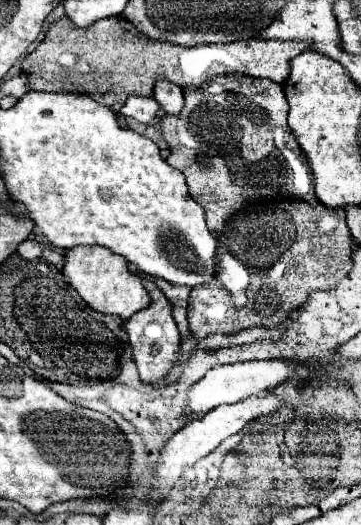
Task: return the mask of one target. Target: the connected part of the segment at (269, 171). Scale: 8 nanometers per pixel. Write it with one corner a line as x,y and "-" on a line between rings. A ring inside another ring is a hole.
219,75
201,91
185,91
185,107
179,115
161,119
163,139
171,155
167,163
185,175
191,197
205,209
207,225
215,235
221,235
225,223
249,203
261,199
299,199
317,205
311,167
287,125
287,99
283,87
269,79
247,79
241,75

